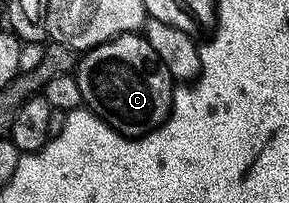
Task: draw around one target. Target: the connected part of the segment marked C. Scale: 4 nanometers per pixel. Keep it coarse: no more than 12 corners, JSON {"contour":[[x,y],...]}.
{"contour":[[141,32],[77,58],[82,104],[123,137],[169,119],[176,82]]}

